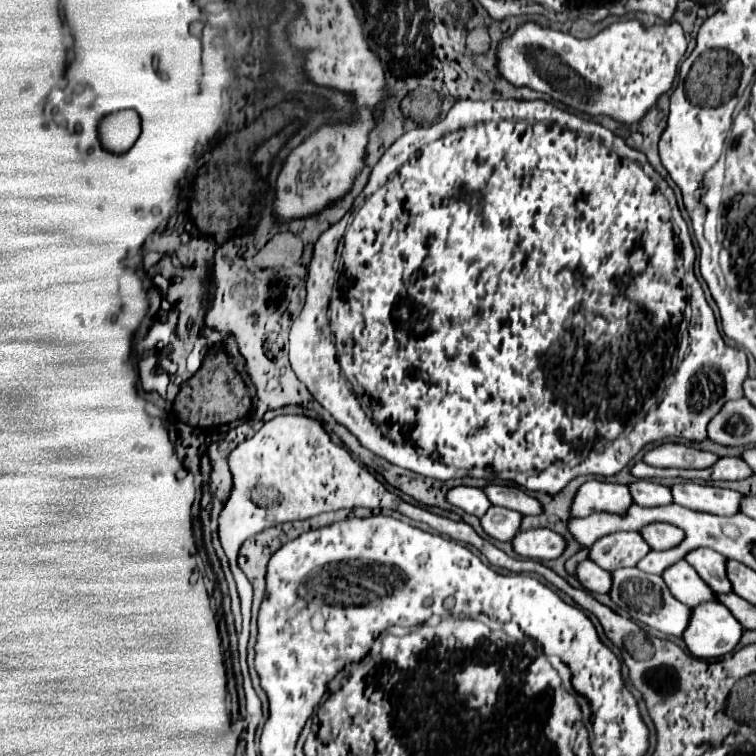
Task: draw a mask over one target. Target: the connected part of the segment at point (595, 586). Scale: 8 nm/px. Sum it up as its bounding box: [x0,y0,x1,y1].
[577,560,611,594]

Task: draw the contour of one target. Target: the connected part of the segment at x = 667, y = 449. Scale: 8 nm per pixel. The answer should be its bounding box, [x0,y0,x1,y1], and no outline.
[643,444,719,468]

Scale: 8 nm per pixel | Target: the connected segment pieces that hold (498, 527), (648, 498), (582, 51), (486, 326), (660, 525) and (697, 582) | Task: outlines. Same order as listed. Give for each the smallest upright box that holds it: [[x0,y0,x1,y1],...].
[[481,506,523,542],[629,480,673,506],[497,20,687,124],[288,100,747,494],[641,522,685,550],[663,560,717,608]]

